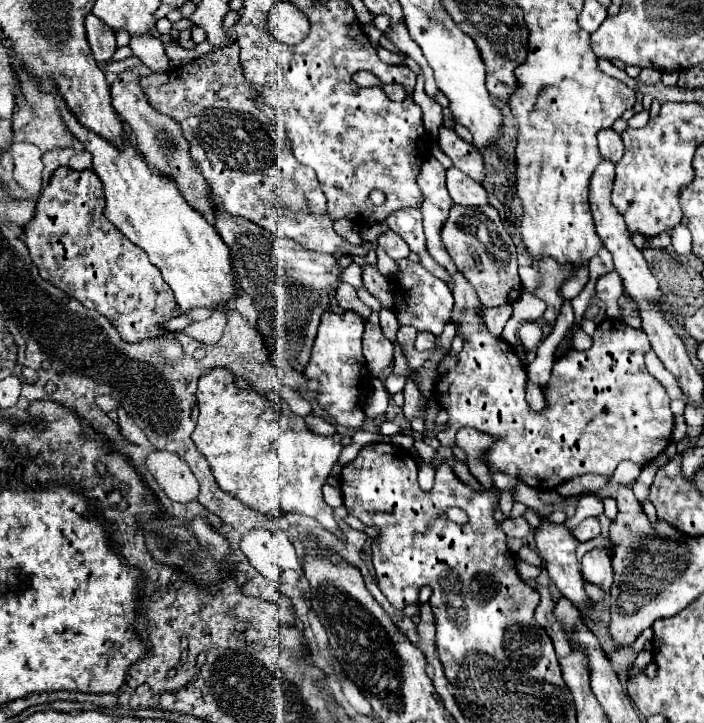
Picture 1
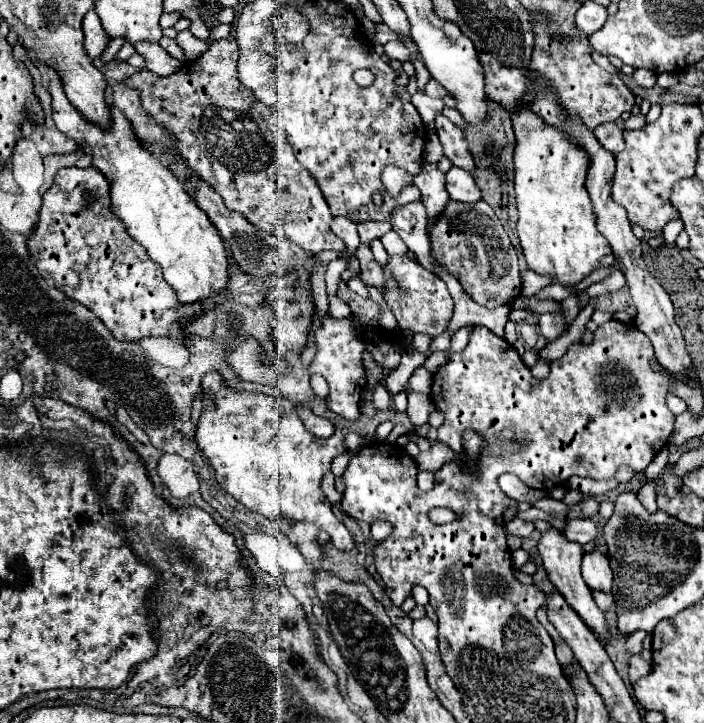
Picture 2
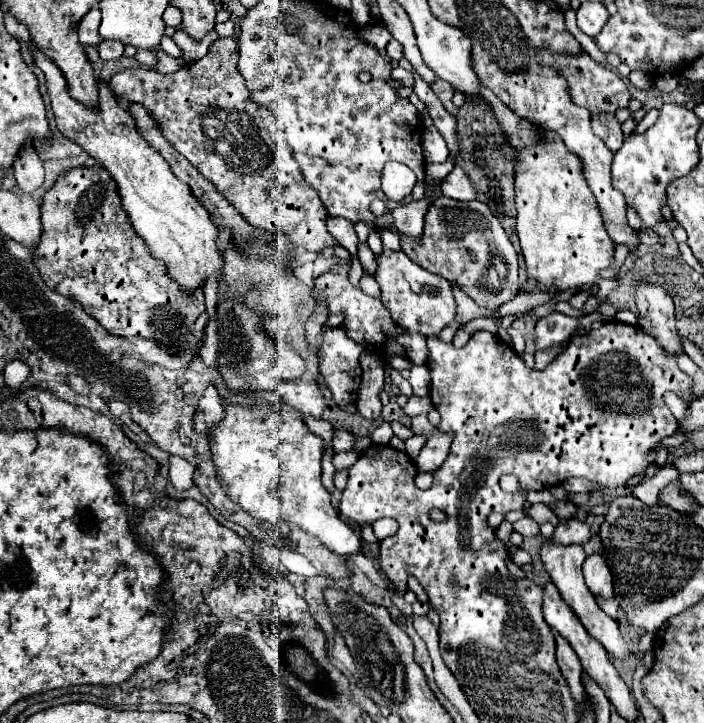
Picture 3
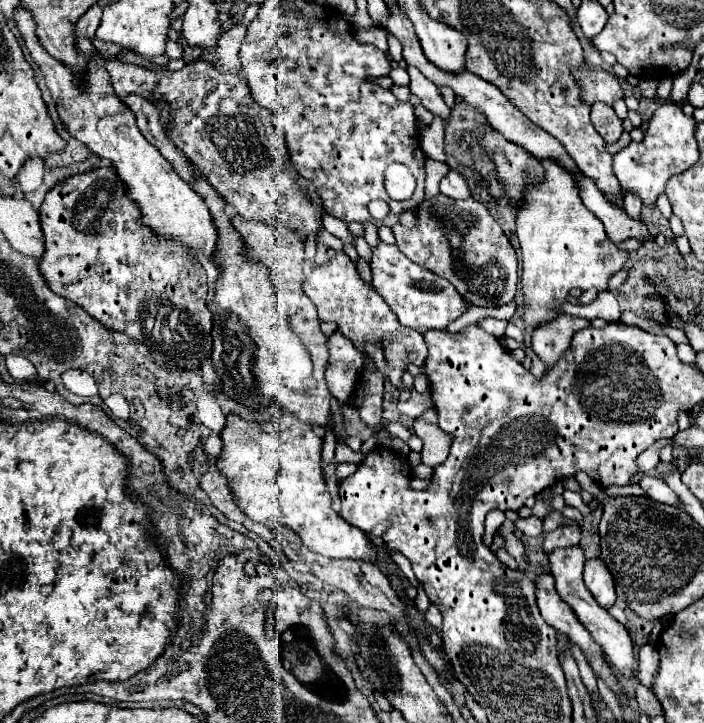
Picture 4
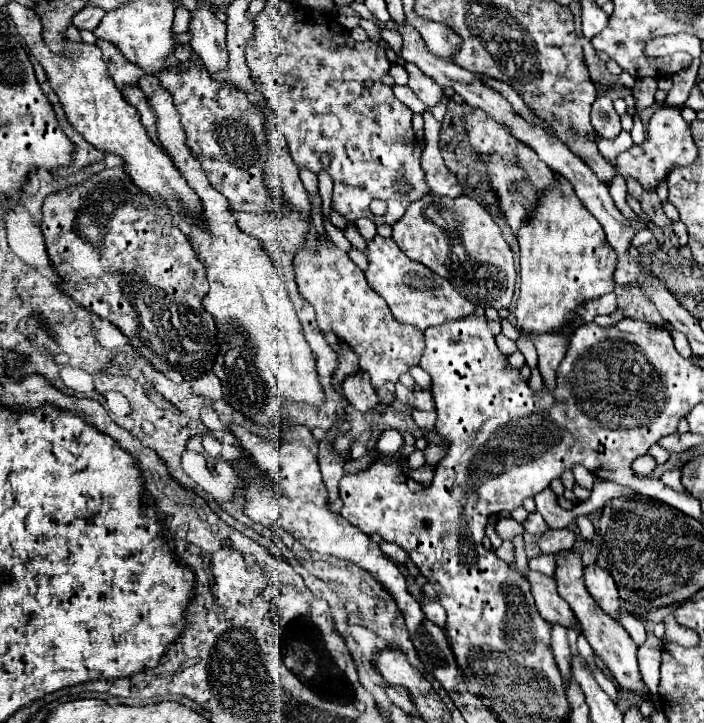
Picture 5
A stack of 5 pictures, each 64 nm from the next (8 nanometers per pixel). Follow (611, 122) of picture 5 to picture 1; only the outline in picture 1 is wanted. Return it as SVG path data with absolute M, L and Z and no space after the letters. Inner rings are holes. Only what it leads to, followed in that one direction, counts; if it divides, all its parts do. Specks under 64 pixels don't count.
M604 128L604 130L598 132L598 148L600 148L600 154L610 158L612 162L618 162L620 156L624 154L622 138L612 128Z

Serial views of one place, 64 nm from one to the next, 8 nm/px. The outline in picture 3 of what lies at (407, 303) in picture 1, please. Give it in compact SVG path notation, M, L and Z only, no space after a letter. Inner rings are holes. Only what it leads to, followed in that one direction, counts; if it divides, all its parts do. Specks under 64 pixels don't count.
M384 248L384 252L376 256L376 262L378 268L374 272L374 278L382 290L380 298L400 326L430 336L438 334L456 318L456 300L452 294L452 284L448 284L448 280L420 268L402 250L394 252L390 248Z

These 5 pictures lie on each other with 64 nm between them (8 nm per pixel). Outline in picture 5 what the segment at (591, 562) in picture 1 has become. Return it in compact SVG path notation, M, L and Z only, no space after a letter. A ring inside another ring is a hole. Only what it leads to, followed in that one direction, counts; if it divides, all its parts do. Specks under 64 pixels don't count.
M592 564L584 568L584 582L586 582L586 590L598 602L598 606L604 612L608 612L608 616L612 616L614 620L620 620L622 610L620 610L620 600L618 600L618 588L612 576L600 566Z

